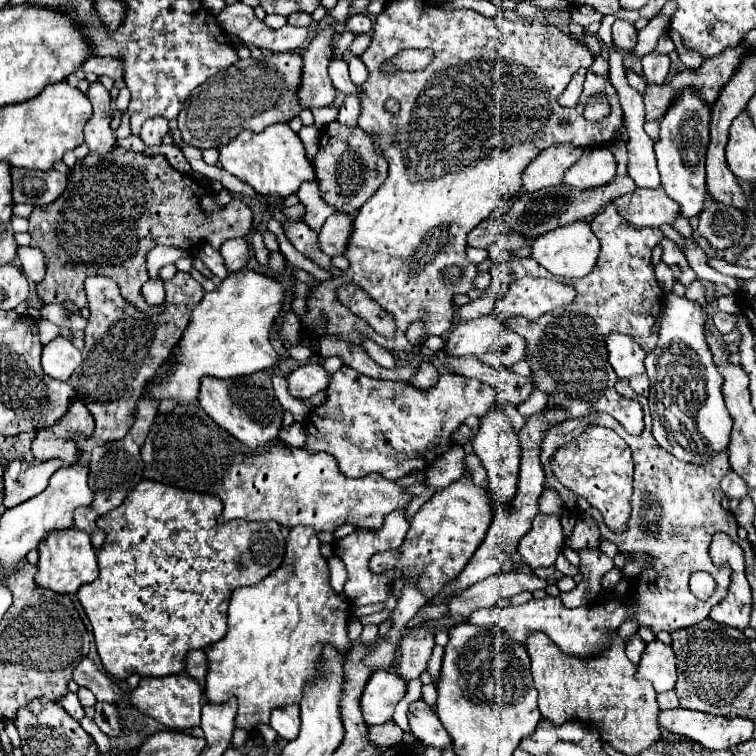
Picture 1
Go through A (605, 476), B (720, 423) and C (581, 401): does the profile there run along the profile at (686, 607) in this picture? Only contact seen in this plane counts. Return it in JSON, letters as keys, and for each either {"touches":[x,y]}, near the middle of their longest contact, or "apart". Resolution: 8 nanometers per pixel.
{"A":{"touches":[632,475]},"B":{"touches":[667,450]},"C":{"touches":[616,419]}}

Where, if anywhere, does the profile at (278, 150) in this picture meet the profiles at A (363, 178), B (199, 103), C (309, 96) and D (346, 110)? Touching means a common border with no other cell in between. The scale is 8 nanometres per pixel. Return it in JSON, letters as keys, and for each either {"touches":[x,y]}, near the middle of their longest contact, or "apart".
{"A":{"touches":[315,171]},"B":{"touches":[252,132]},"C":"apart","D":"apart"}

